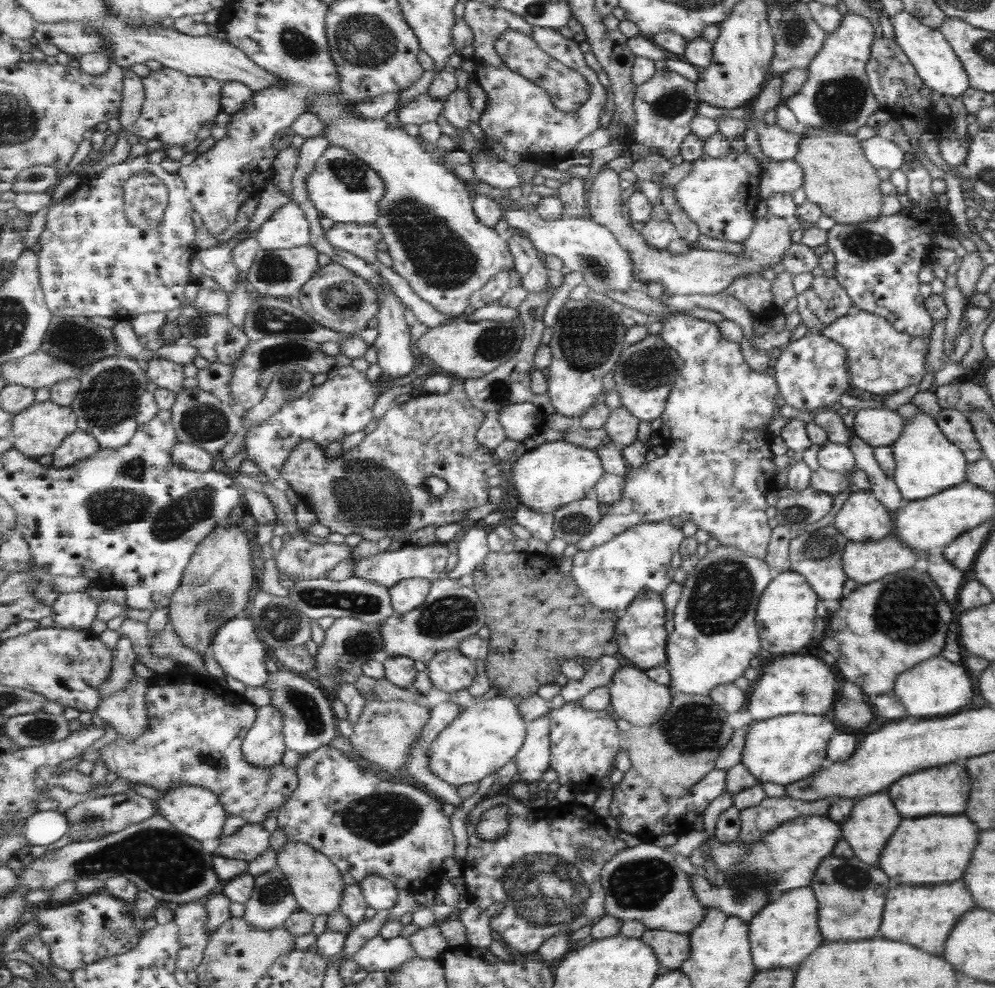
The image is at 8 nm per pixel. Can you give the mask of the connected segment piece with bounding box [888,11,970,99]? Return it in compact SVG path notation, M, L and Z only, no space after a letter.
M901 11L893 16L888 16L891 26L893 26L894 41L902 50L902 53L909 59L911 66L923 84L930 88L935 95L943 96L947 99L955 98L969 88L967 75L961 67L957 56L945 37L936 29L921 24L914 16L908 12Z

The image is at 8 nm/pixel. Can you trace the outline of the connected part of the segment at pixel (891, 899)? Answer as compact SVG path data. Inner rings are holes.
M953 880L949 884L937 884L931 888L917 888L917 886L911 888L907 884L899 884L891 888L885 896L878 937L907 942L929 954L941 954L947 932L957 922L957 916L961 916L961 912L969 910L971 906L973 906L971 896L961 884L961 880Z

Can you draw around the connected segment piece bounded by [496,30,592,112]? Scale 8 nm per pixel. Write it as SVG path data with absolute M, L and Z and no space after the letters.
M515 30L505 31L500 39L496 40L496 49L508 68L547 90L557 108L569 112L576 111L589 100L592 91L589 81L543 50L533 36Z

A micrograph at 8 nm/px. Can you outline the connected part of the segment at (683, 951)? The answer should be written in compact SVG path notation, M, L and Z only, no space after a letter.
M647 929L641 939L653 948L660 964L669 969L679 969L692 955L690 933Z

